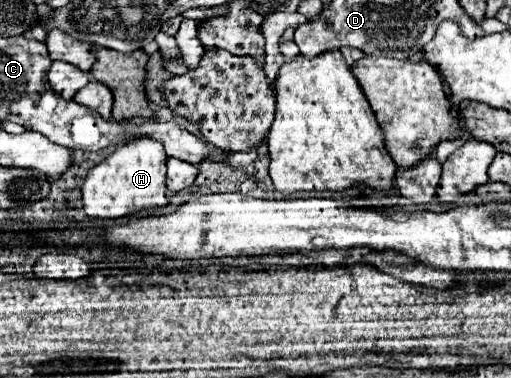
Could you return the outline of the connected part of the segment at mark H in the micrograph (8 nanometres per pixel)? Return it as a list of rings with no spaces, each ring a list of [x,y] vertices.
[[[147,135],[127,139],[109,157],[89,169],[81,187],[83,209],[87,217],[113,219],[147,207],[167,205],[169,199],[165,195],[165,161],[167,155],[159,139],[151,139]]]

